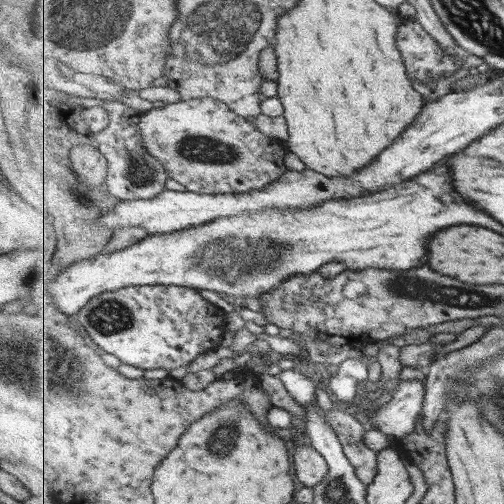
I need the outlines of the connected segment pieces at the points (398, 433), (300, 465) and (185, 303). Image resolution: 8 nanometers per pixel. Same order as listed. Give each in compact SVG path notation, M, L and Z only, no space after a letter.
M425 379L398 381L396 391L387 404L377 407L372 416L363 410L371 425L387 436L389 448L395 450L397 440L403 440L413 432L424 407L426 384Z
M299 446L293 454L294 472L300 485L315 487L326 482L328 461L313 446Z
M143 285L100 294L84 306L73 320L79 318L81 326L89 330L89 336L101 345L103 351L113 354L123 364L143 370L164 368L170 372L189 365L207 350L221 346L225 334L225 316L225 310L213 307L197 289L175 285Z

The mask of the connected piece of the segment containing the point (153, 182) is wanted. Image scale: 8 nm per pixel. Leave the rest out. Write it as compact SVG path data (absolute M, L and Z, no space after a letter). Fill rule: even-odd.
M117 100L104 104L104 107L110 112L112 122L95 136L97 148L108 160L108 175L104 186L111 195L122 201L152 199L159 196L167 186L169 173L165 165L144 147L140 139L138 122L145 112L137 112Z

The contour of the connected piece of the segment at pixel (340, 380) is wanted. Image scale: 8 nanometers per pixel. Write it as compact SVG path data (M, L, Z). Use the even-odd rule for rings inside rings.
M345 359L338 366L337 372L329 380L338 403L352 404L353 398L358 395L360 382L367 378L367 365L363 359Z

